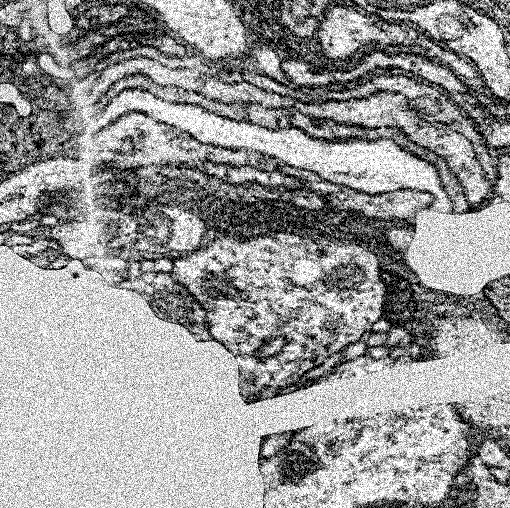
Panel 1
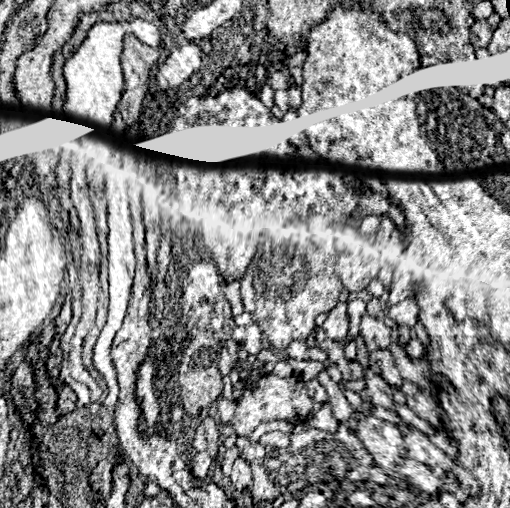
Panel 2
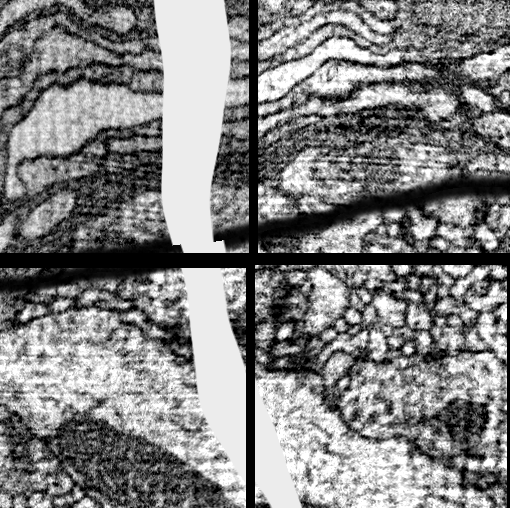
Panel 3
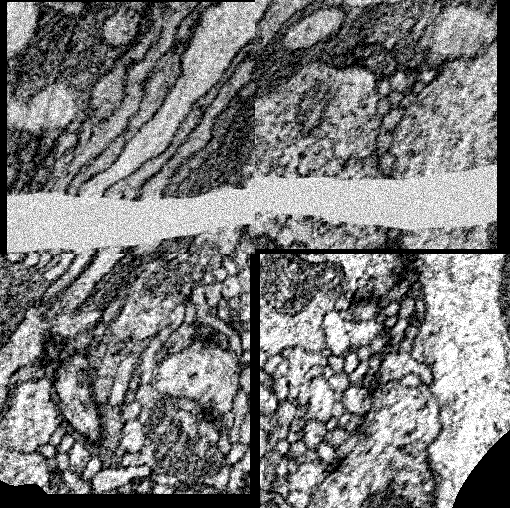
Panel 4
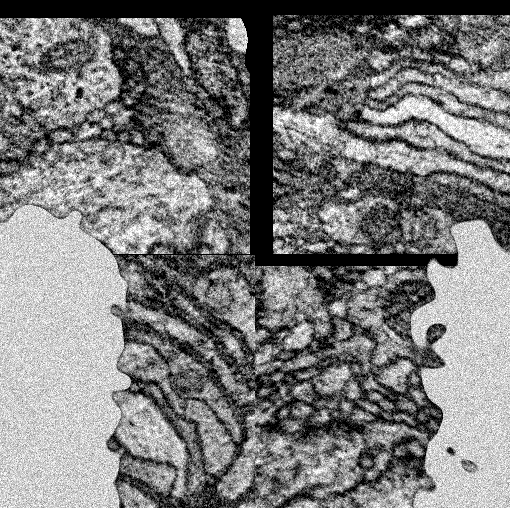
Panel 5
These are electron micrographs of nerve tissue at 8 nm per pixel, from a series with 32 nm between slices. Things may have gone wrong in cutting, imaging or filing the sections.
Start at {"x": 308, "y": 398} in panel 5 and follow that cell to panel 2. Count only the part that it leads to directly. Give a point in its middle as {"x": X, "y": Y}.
{"x": 382, "y": 362}

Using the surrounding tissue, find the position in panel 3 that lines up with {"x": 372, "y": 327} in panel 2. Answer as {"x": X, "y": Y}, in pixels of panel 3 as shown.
{"x": 387, "y": 310}

